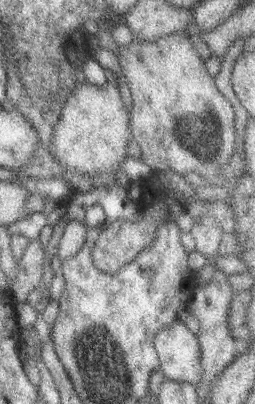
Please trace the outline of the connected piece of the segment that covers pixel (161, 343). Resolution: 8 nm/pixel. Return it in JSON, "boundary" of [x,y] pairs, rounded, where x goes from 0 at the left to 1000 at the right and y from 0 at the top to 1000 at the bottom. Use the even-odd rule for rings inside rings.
{"boundary":[[[702,795],[678,797],[663,809],[639,812],[608,824],[596,844],[616,894],[620,916],[631,918],[647,941],[749,948],[765,953],[792,931],[780,856],[773,837]]]}

